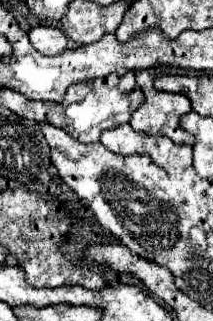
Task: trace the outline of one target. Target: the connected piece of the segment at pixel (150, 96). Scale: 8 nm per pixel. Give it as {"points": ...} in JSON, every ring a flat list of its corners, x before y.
{"points":[[162,66,149,71,139,71,139,87,145,93,145,105,141,105,133,117,131,127,145,133,163,133,179,145,193,145,195,137,179,127,183,115,191,111,191,101,181,93,165,93,151,87,151,81,161,73]]}

